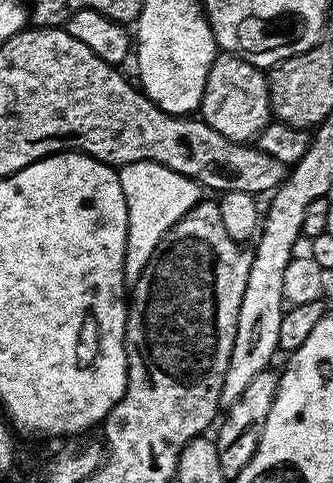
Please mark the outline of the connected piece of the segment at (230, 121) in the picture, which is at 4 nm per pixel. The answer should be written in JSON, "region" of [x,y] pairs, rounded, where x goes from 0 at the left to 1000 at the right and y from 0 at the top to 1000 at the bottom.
{"region":[[[658,108],[643,128],[631,135],[625,164],[613,172],[601,242],[604,248],[625,255],[625,263],[661,271],[661,280],[673,280],[685,288],[730,296],[760,294],[817,248],[811,232],[811,170],[802,153],[757,130],[745,130],[727,118],[709,116],[706,110]]]}

